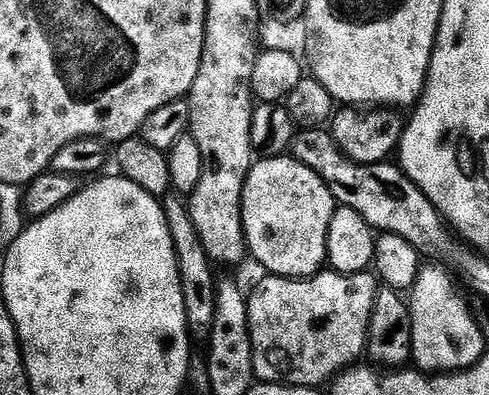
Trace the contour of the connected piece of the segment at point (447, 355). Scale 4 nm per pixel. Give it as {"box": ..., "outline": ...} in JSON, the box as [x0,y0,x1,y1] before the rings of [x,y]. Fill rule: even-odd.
{"box":[410,264,472,372],"outline":[[[426,264],[419,267],[416,282],[410,289],[410,329],[412,328],[412,358],[424,372],[451,372],[469,365],[466,352],[456,352],[458,344],[470,342],[472,334],[454,334],[454,312],[460,304],[454,296],[458,288],[450,288],[453,275],[443,265]]]}

